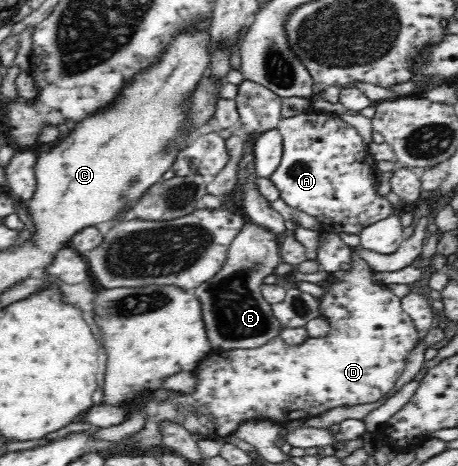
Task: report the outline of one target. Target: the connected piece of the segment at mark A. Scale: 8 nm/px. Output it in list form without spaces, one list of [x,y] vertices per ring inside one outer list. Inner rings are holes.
[[[313,110],[301,115],[282,118],[278,131],[283,137],[283,153],[280,167],[270,175],[275,187],[278,187],[281,198],[290,207],[296,207],[312,217],[316,217],[324,232],[335,234],[348,233],[359,235],[362,229],[387,217],[392,217],[402,206],[394,206],[384,195],[380,195],[380,180],[372,171],[373,160],[368,145],[358,133],[346,124],[339,116],[319,114]]]

